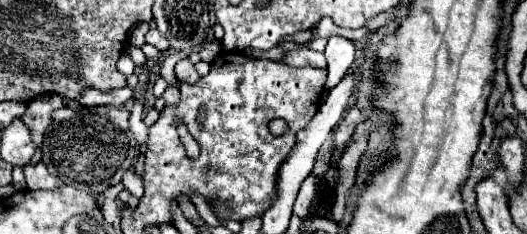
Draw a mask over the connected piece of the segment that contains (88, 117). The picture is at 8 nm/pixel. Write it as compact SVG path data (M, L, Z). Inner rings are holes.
M97 106L97 108L81 108L81 110L61 108L53 114L53 124L49 126L49 132L43 138L41 152L47 170L53 176L57 176L61 182L79 186L81 190L91 190L93 194L101 194L109 186L115 186L123 178L127 168L133 164L137 142L129 130L129 112L125 108L115 108L115 106Z

